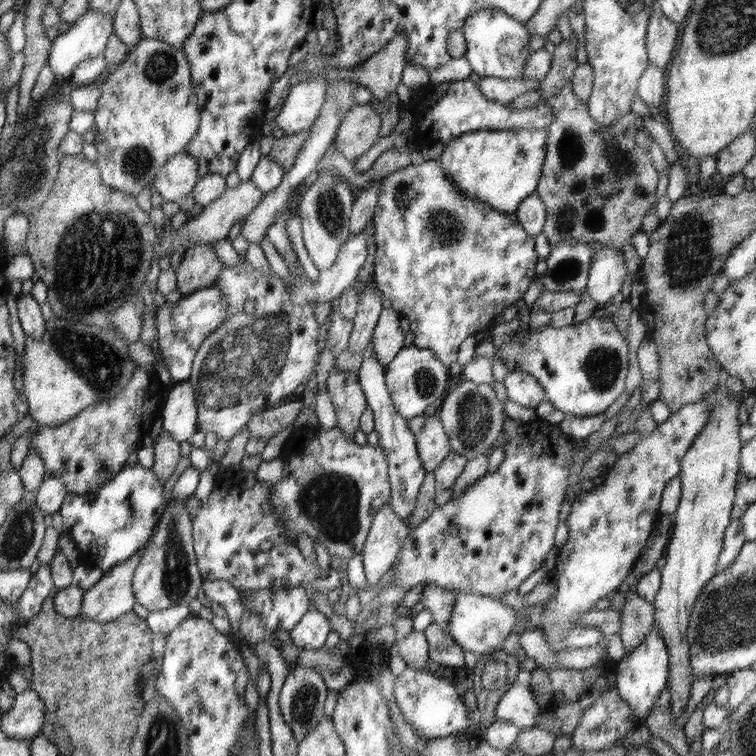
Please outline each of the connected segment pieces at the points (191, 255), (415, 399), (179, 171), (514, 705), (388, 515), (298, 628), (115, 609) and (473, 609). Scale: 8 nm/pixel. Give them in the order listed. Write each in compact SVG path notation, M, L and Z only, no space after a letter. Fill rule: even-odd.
M210 245L188 246L184 258L175 271L177 291L182 296L216 286L223 271L223 262Z
M414 345L400 350L385 370L385 384L398 413L408 420L424 415L426 408L434 404L434 400L446 394L448 369L433 350L421 349Z
M178 153L160 168L155 180L154 190L158 191L164 202L178 202L191 196L198 180L199 162L194 155Z
M514 683L498 701L494 715L496 719L510 721L518 728L533 728L539 725L541 707L530 686Z
M386 504L375 514L362 558L368 586L371 589L380 582L380 578L392 568L399 558L404 541L411 535L411 530L404 524L390 504Z
M318 609L308 611L303 620L289 630L292 645L307 649L321 649L330 634L330 622Z
M145 544L130 561L122 562L122 564L108 569L92 588L84 591L83 612L80 612L80 618L92 618L96 622L112 622L133 612L132 608L137 600L133 580L136 567L140 565L140 560L143 560L146 547L148 546Z
M455 592L452 615L448 621L450 635L467 652L473 652L476 656L494 652L494 648L500 648L512 628L516 626L516 612L512 606L501 599L490 596L475 595L472 593Z

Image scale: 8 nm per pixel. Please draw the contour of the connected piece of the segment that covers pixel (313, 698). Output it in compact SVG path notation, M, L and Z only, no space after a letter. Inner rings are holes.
M296 665L287 674L279 692L278 704L284 721L290 726L294 739L298 743L306 738L311 733L311 730L314 730L319 725L319 722L323 720L324 700L326 700L328 691L323 675L314 667Z

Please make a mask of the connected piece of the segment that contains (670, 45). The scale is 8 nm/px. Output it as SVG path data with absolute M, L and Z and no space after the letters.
M658 3L653 4L650 9L650 19L646 33L646 47L649 64L666 69L666 64L670 62L670 54L676 48L680 29L676 23L663 13Z

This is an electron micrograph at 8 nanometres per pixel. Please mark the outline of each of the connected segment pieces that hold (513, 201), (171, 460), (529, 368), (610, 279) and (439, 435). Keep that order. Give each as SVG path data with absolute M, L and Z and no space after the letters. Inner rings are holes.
M548 129L483 130L463 134L454 141L446 143L439 161L443 163L448 177L456 187L472 199L486 201L494 209L502 213L516 213L520 204L539 186L539 178L543 176L544 161L547 158Z
M162 430L154 440L154 465L152 470L159 476L160 479L166 481L176 470L176 464L180 460L182 450L180 450L179 442L176 439L170 438L170 434Z
M597 316L588 320L570 324L569 326L554 329L541 328L535 334L528 333L527 342L520 344L518 336L512 342L506 342L496 347L498 359L505 364L508 372L524 371L538 380L545 391L545 396L558 410L574 416L596 416L618 400L624 392L624 382L628 374L628 342L620 334L613 318Z
M606 248L596 252L584 289L588 298L599 305L621 293L626 278L625 263L618 248Z
M436 413L426 416L420 432L415 434L418 456L426 471L434 472L452 451L448 434Z

